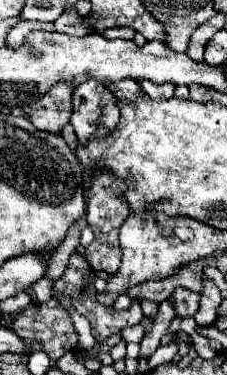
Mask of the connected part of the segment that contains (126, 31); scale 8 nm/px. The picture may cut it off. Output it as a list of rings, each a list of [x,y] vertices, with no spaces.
[[[122,26],[122,28],[110,28],[110,30],[106,30],[104,32],[104,36],[110,40],[110,38],[134,38],[134,30],[132,28],[128,28],[128,26]]]

